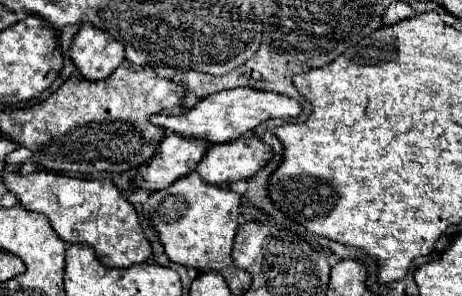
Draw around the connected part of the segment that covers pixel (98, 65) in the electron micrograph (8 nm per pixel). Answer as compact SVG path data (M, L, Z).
M82 24L80 32L74 36L70 54L78 72L88 80L108 78L110 72L126 60L124 46L90 24Z

